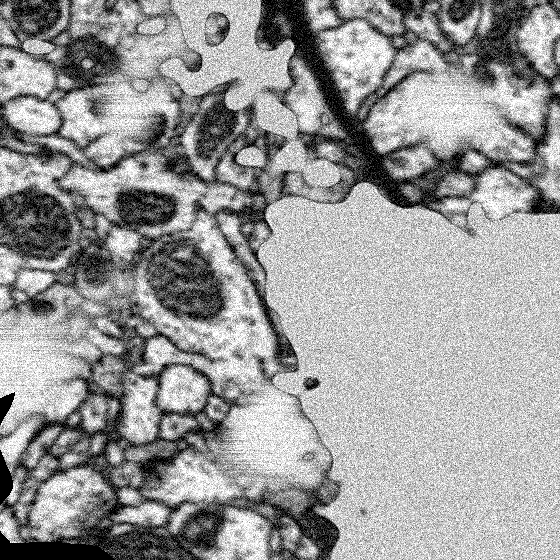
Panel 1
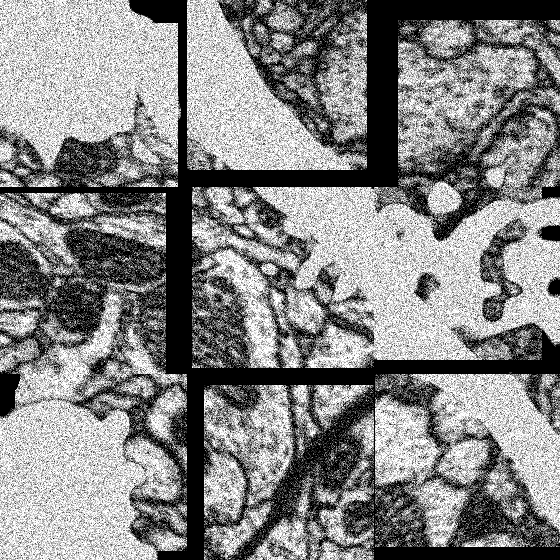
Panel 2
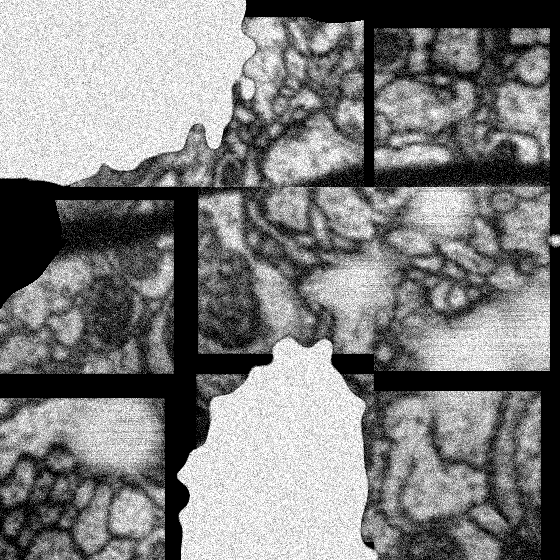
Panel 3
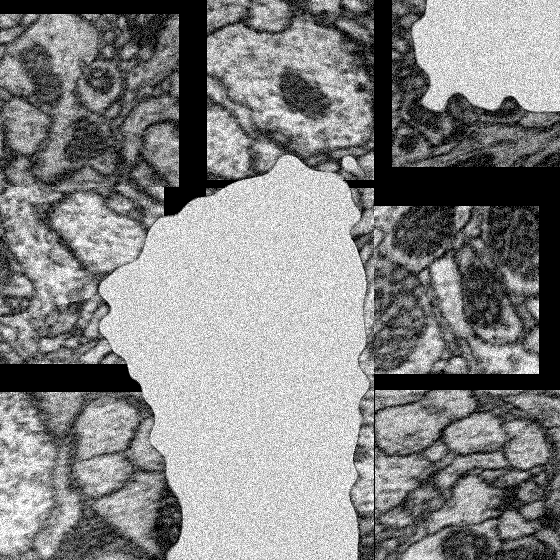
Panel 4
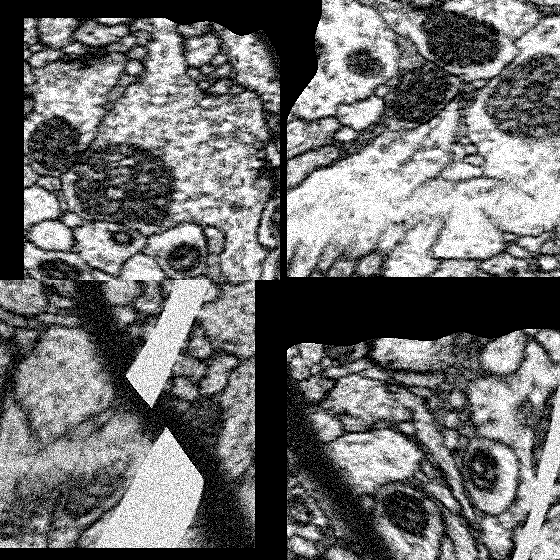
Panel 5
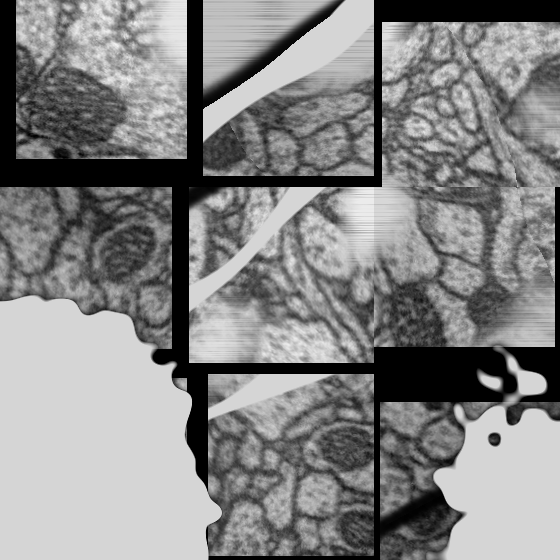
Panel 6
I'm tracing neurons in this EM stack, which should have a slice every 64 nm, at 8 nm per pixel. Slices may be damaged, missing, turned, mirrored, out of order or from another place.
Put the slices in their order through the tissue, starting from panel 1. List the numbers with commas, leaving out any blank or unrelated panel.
1, 4, 2, 5, 3, 6

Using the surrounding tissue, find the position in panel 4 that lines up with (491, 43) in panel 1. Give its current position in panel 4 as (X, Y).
(70, 119)

